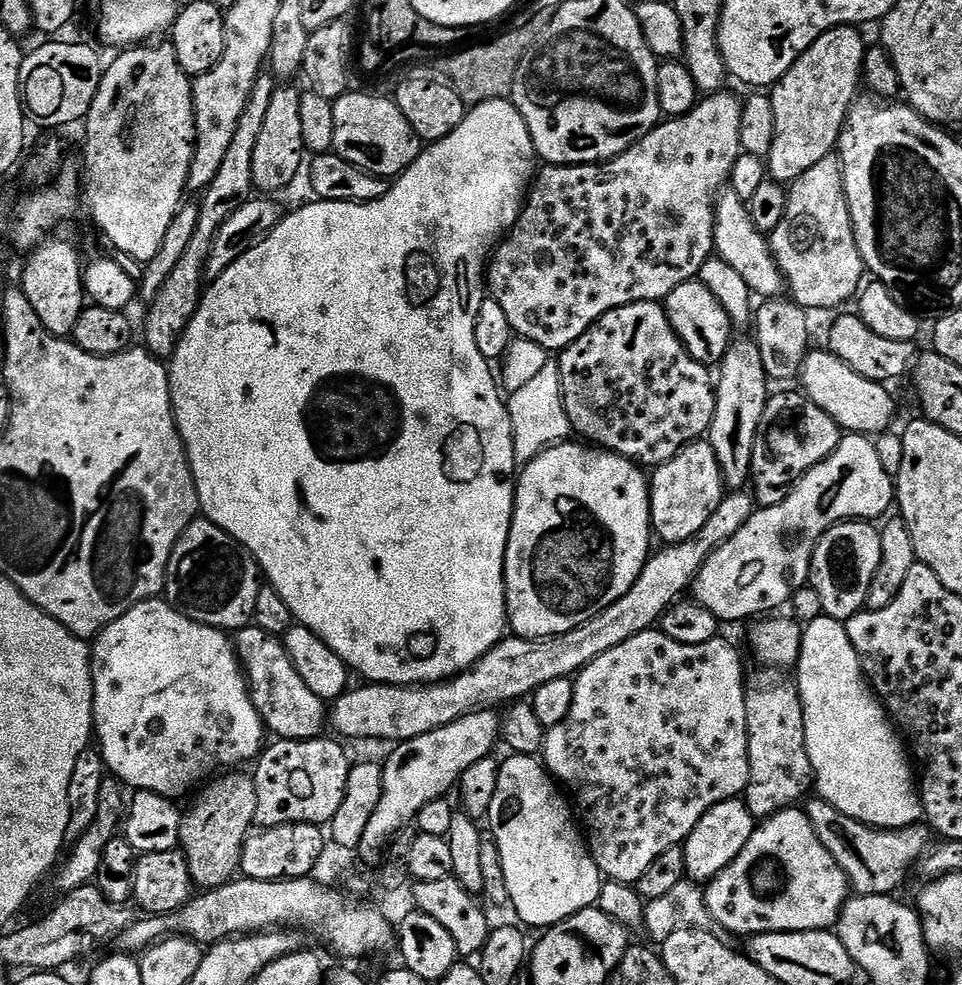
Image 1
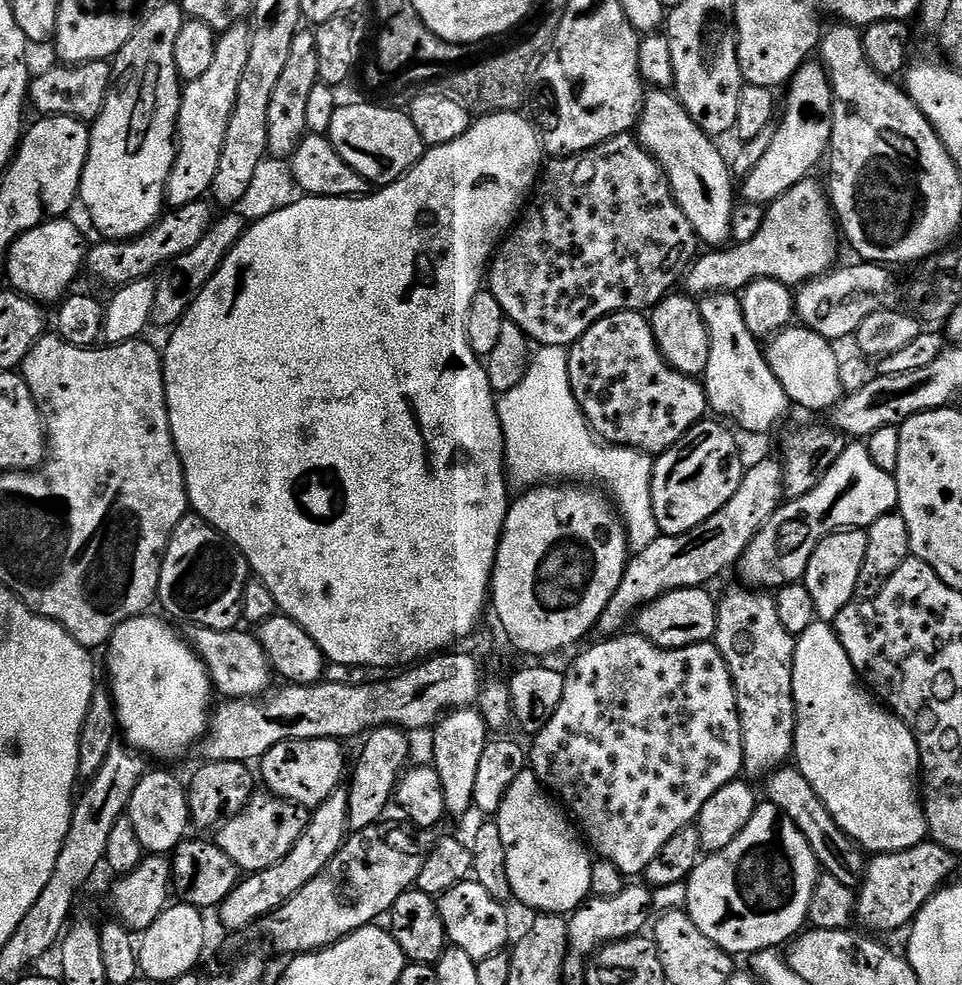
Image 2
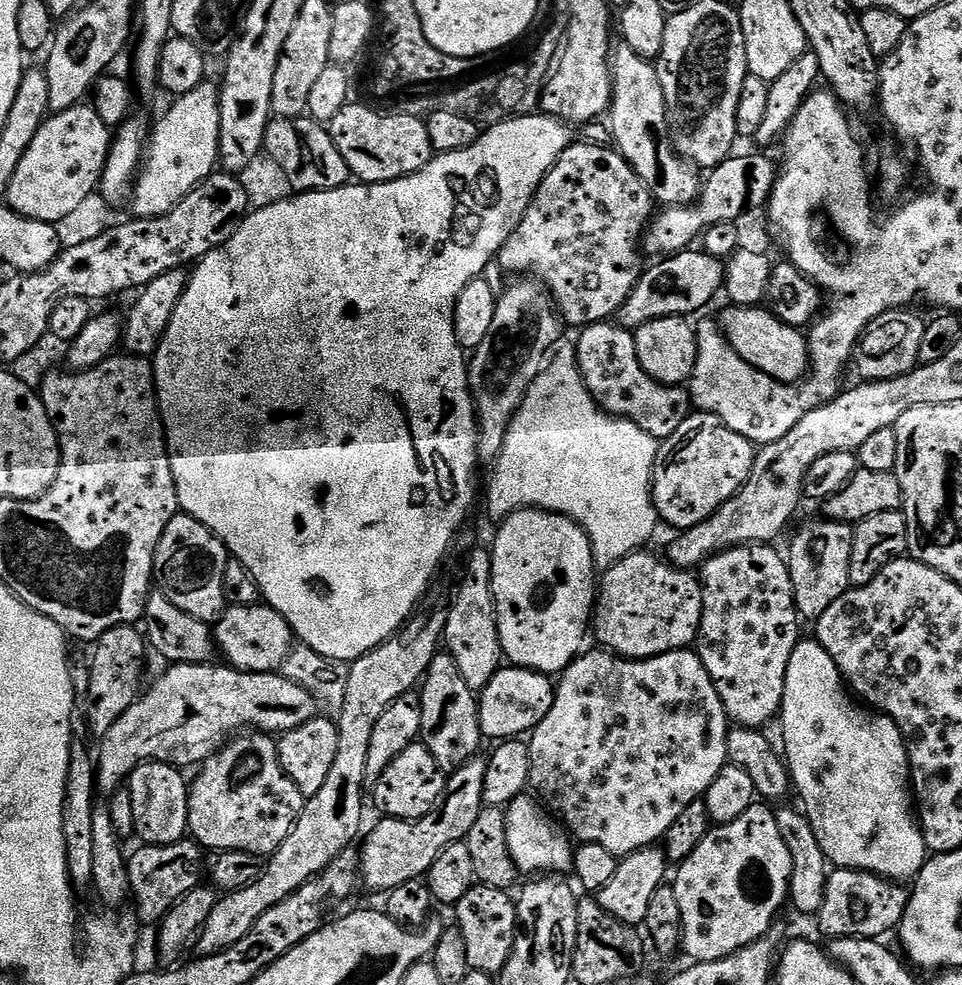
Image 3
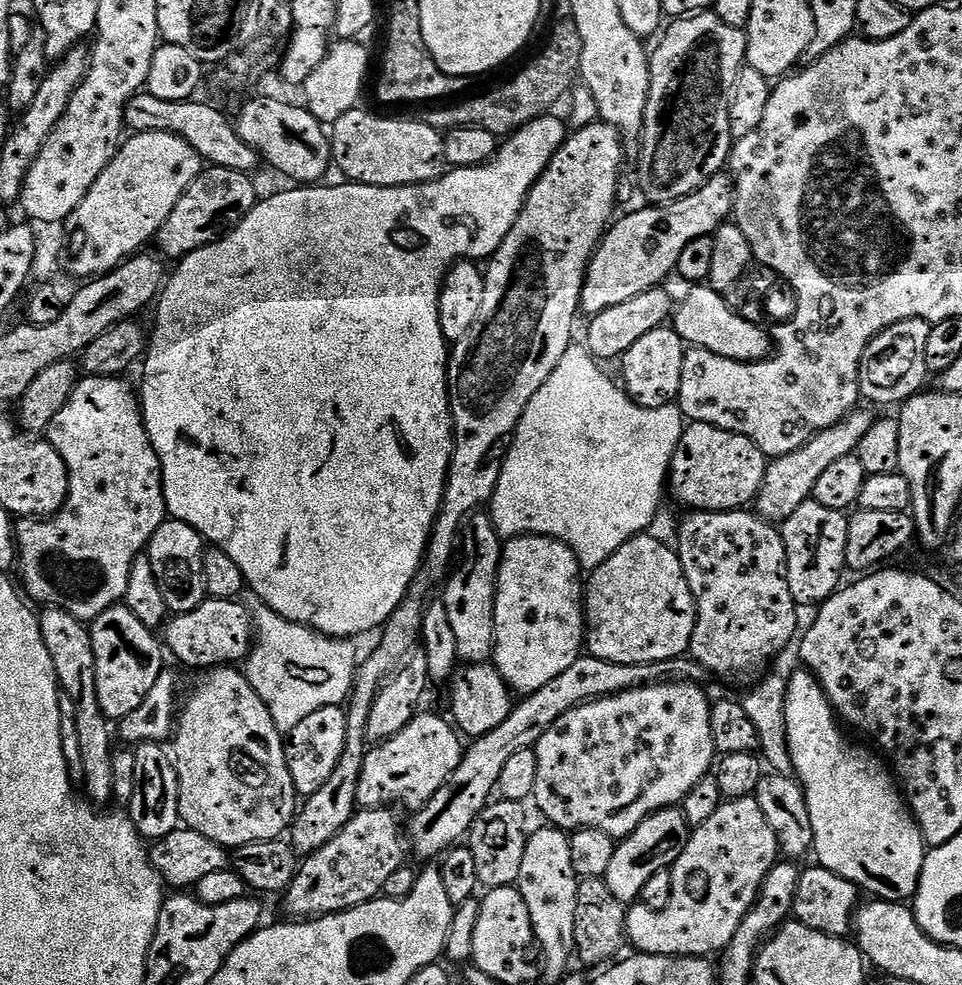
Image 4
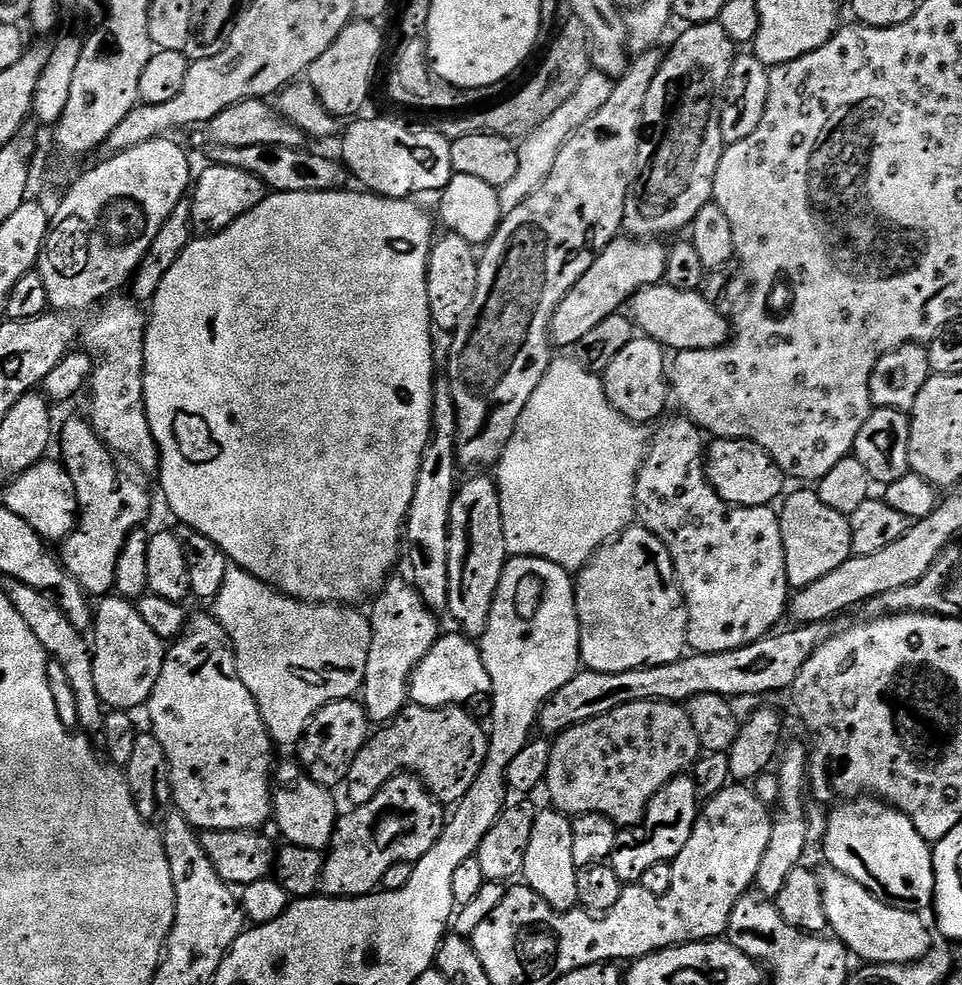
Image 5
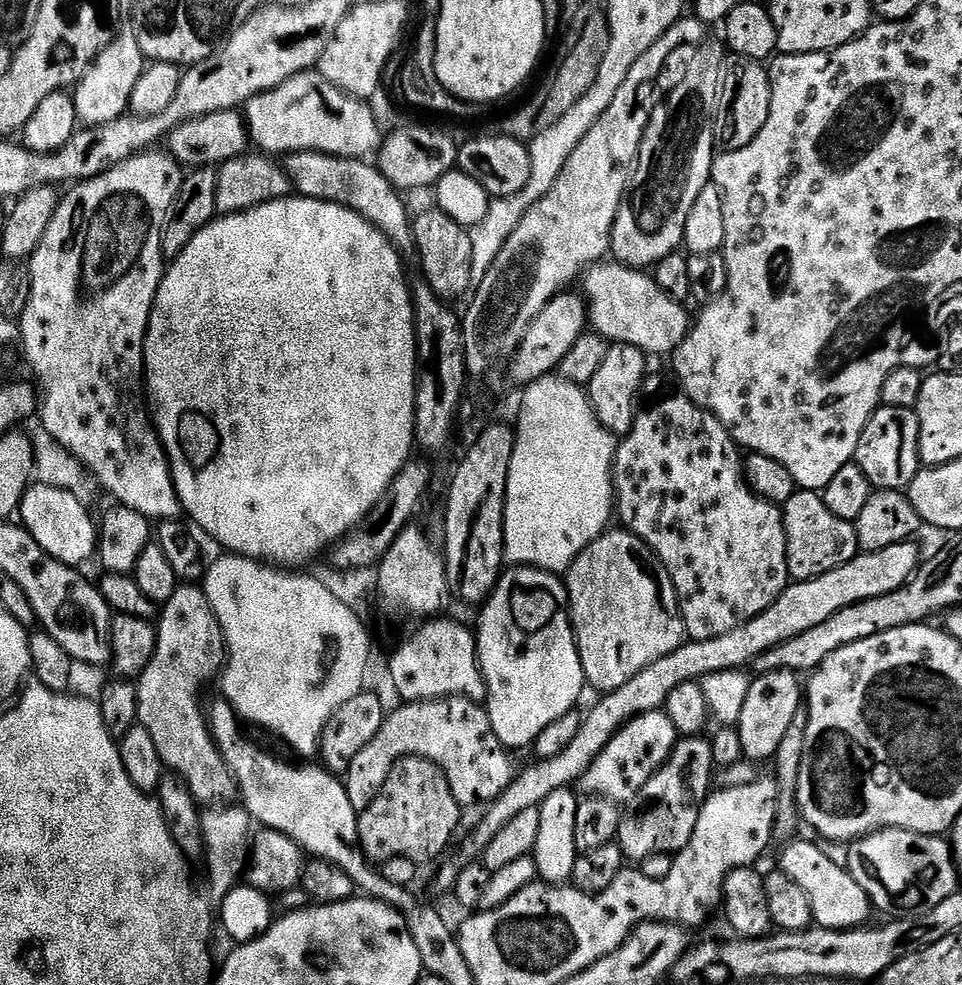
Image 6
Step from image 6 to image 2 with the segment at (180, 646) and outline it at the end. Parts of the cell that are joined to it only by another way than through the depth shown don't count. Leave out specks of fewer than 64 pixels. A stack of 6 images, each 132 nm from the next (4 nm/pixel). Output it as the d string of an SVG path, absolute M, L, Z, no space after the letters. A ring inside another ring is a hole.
M267 790L255 793L244 808L236 815L229 815L219 825L220 833L214 836L214 843L239 866L241 873L261 872L286 858L294 850L294 842L302 838L308 825L309 809L291 804L280 796L273 796Z

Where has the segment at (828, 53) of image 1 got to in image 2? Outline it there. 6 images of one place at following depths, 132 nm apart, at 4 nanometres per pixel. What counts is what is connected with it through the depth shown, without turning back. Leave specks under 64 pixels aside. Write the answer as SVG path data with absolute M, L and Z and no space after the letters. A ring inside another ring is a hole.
M804 63L787 85L787 92L788 97L782 100L784 121L775 125L770 150L766 150L758 166L743 177L743 199L747 203L767 206L786 194L786 190L798 186L798 182L809 179L815 173L812 171L819 166L820 159L822 164L832 143L832 83L828 81L828 72L823 64Z

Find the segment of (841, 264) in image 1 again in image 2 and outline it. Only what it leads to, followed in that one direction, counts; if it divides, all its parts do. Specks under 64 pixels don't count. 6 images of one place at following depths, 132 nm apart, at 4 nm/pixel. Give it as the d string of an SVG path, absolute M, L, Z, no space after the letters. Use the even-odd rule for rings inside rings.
M809 178L798 182L798 186L786 190L786 194L782 194L774 203L767 205L762 230L758 230L758 234L754 234L750 242L728 246L723 250L705 251L705 256L689 270L688 277L684 280L685 286L689 289L685 289L693 297L699 298L710 292L739 294L748 285L762 278L770 278L774 282L782 282L789 286L804 285L809 280L827 275L837 267L836 255L840 252L839 244L842 244L842 240L839 235L832 236L832 228L834 232L834 213L821 181L819 184L816 178Z

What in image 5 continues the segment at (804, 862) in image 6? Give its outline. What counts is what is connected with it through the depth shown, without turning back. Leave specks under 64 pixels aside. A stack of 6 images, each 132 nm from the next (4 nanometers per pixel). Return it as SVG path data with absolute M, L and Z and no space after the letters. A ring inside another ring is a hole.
M825 871L820 893L826 910L831 935L848 948L860 962L874 964L915 964L933 951L932 936L924 925L924 916L918 912L902 910L874 898L866 886L858 886L854 878L841 872Z

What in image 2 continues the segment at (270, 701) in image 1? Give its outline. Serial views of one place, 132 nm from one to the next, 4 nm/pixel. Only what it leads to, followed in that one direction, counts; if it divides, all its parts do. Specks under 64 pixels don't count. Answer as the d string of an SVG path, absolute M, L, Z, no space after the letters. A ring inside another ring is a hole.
M189 627L186 639L192 649L200 655L200 660L212 678L213 689L228 700L254 700L263 697L273 687L272 663L262 650L259 635L240 632L239 627L230 630L210 630Z

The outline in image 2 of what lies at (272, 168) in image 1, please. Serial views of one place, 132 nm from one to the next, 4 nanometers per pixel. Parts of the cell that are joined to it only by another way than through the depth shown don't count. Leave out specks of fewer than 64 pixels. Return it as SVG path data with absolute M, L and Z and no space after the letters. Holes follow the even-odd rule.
M301 30L294 34L294 42L290 46L290 54L282 75L274 85L274 95L270 98L270 111L266 117L268 127L268 156L287 161L296 151L301 140L309 135L306 126L306 105L314 86L318 83L318 46L316 33L312 30Z

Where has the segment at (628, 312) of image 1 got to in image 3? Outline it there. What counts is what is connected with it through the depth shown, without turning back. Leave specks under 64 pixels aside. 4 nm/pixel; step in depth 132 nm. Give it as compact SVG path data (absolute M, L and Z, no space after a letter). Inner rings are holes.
M603 322L589 324L579 334L574 341L576 361L588 393L604 411L634 422L658 442L668 440L686 422L694 408L691 395L683 387L659 384L642 370L636 337L629 329L616 322Z

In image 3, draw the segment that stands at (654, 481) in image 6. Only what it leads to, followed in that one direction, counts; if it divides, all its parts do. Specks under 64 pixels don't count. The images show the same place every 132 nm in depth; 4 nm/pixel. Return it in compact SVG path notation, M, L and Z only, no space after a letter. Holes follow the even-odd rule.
M745 544L730 548L705 560L698 572L704 617L700 620L700 635L694 648L716 684L718 698L722 698L722 706L726 706L729 721L742 728L763 729L781 715L786 666L790 666L790 654L794 654L794 646L802 639L802 617L796 610L788 561L774 549L772 544Z

